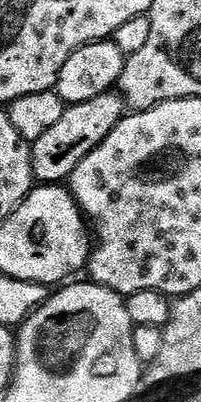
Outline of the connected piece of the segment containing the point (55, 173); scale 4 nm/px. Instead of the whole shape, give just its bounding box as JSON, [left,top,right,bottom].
[30,92,128,183]

